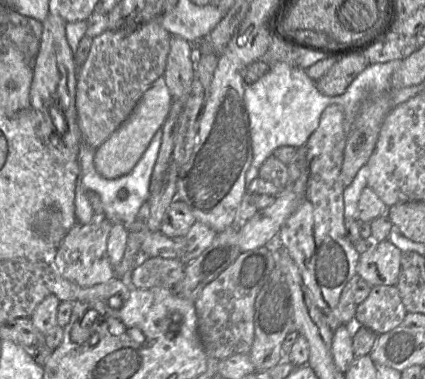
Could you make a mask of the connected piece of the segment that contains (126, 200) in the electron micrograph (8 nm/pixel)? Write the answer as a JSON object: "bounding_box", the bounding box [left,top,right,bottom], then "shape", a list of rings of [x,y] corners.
{"bounding_box":[78,128,163,225],"shape":[[[159,128],[153,136],[149,146],[143,153],[135,167],[128,174],[115,179],[106,179],[100,176],[93,164],[94,148],[81,140],[78,153],[78,162],[80,165],[80,186],[82,190],[93,190],[101,199],[104,209],[104,216],[112,224],[122,223],[123,225],[133,224],[138,216],[143,204],[148,201],[150,191],[150,181],[154,165],[157,160],[159,149],[162,142],[163,128]]]}

